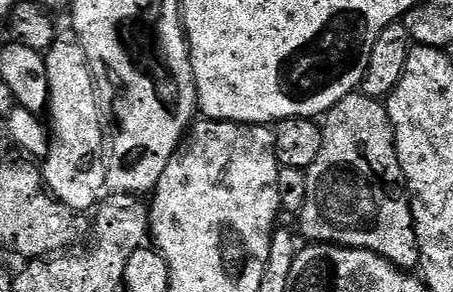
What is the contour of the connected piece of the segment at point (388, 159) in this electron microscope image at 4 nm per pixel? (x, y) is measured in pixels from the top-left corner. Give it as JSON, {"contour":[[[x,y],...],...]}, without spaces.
{"contour":[[[361,93],[345,95],[331,111],[326,112],[321,129],[320,153],[316,161],[312,161],[312,165],[305,170],[308,197],[304,197],[304,205],[296,215],[303,237],[311,244],[333,243],[336,247],[364,249],[384,257],[397,267],[417,268],[422,254],[414,228],[414,209],[406,180],[402,178],[402,166],[394,144],[394,130],[385,102]]]}

